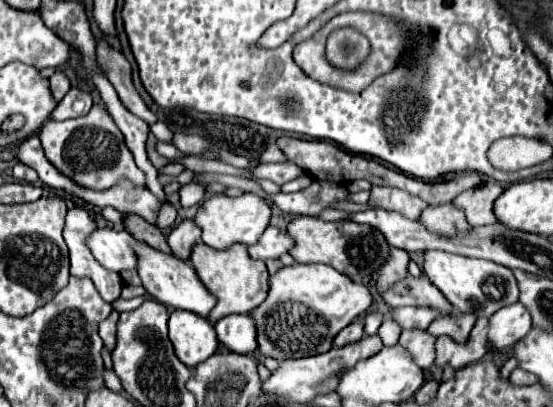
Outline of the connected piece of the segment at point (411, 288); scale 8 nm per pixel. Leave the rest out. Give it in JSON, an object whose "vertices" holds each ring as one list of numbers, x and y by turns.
{"vertices":[[406,274,406,278,392,284,388,290,382,292,382,300,396,308,396,306,434,306,440,314,452,312,452,306,444,298,444,294,428,280,426,274,418,278]]}

